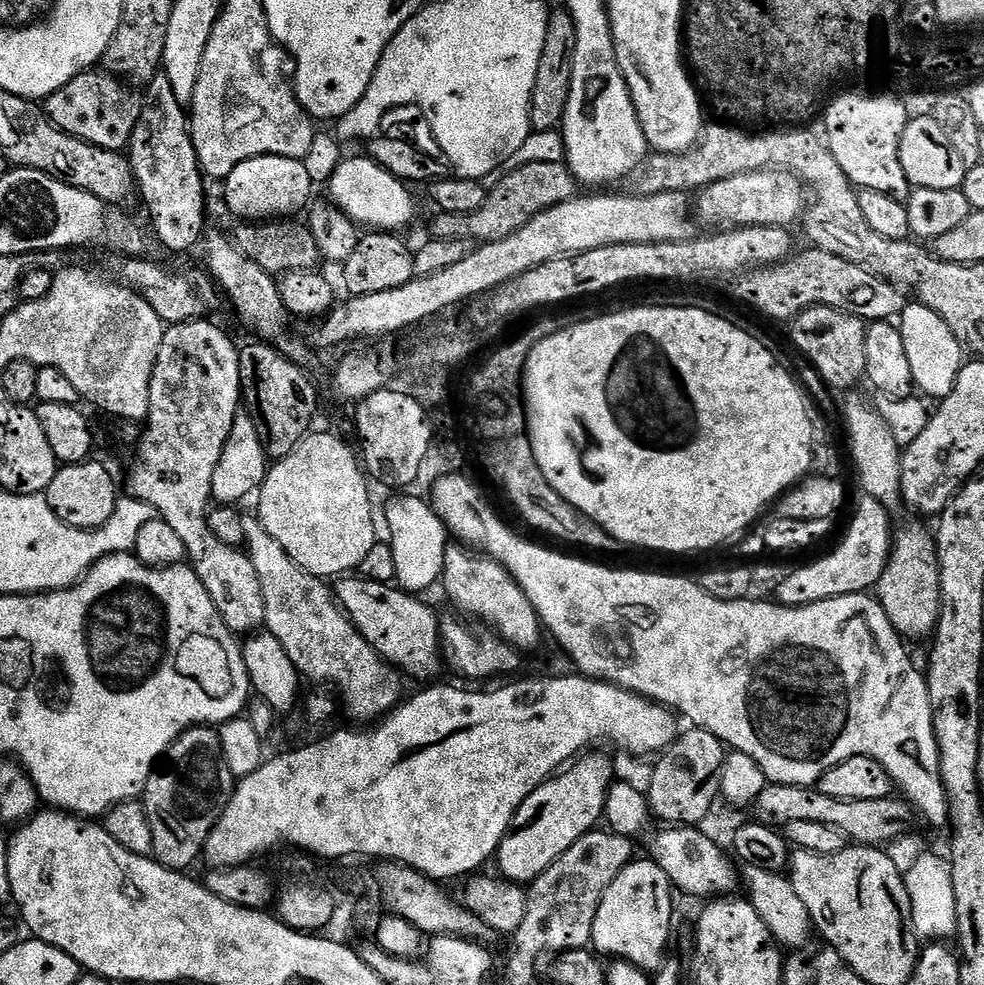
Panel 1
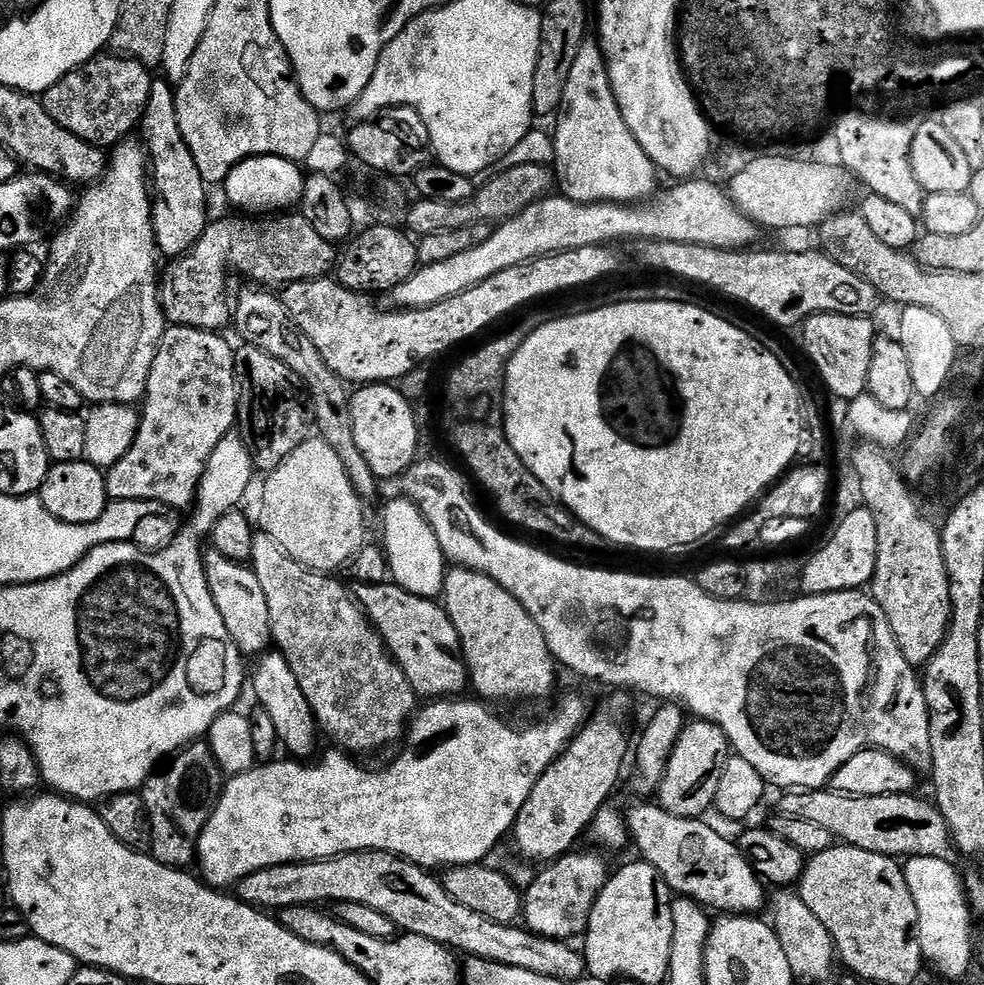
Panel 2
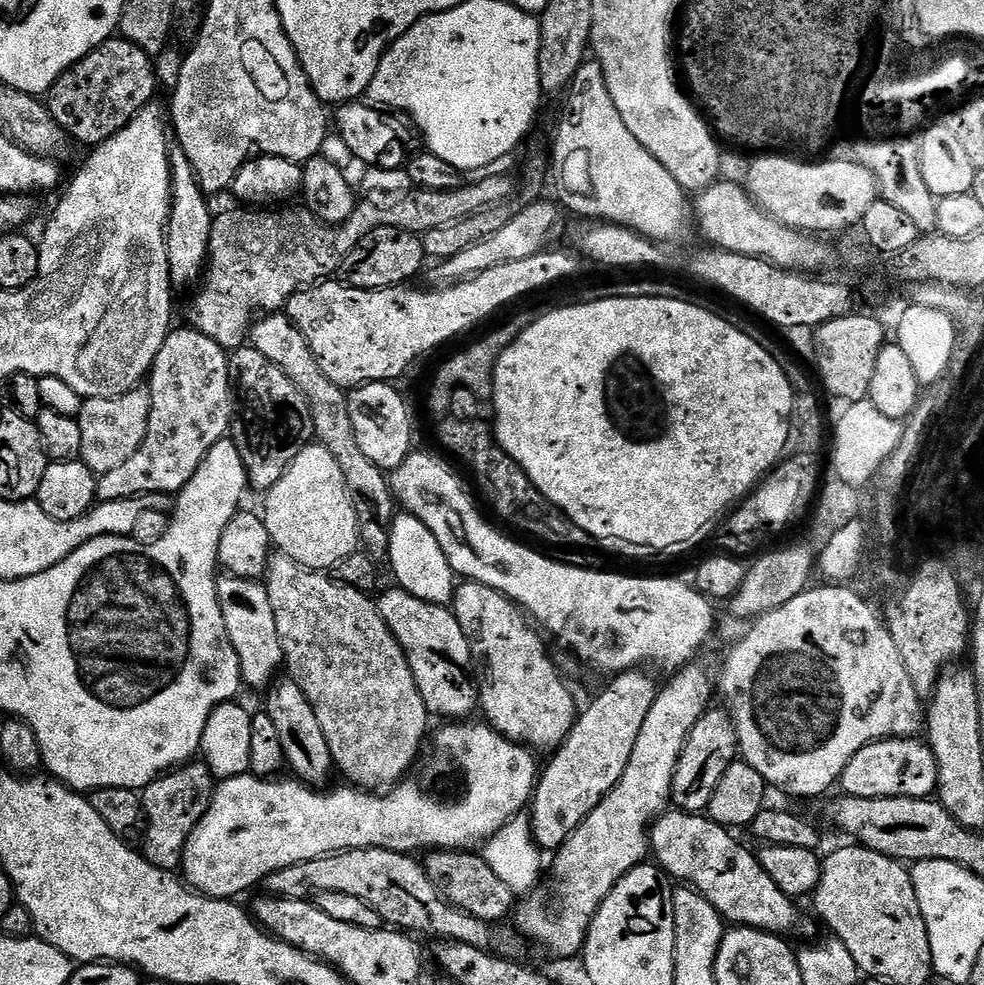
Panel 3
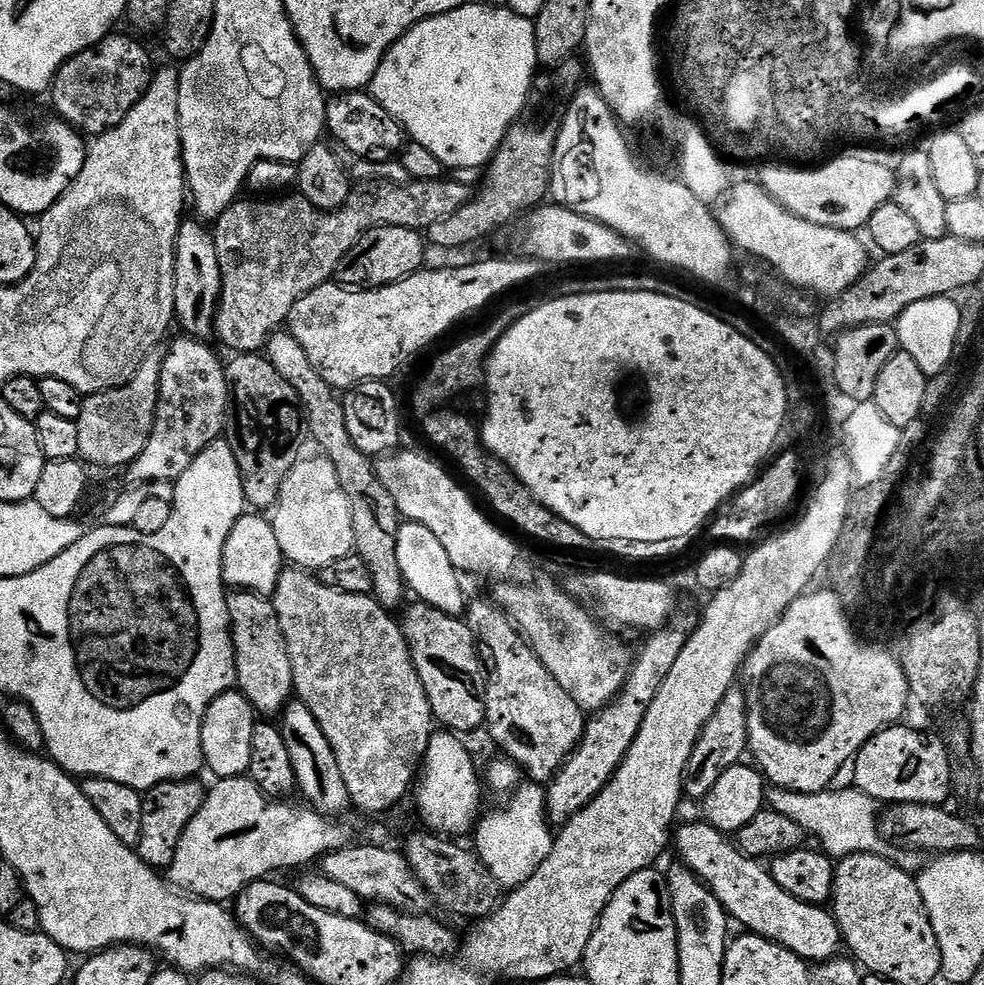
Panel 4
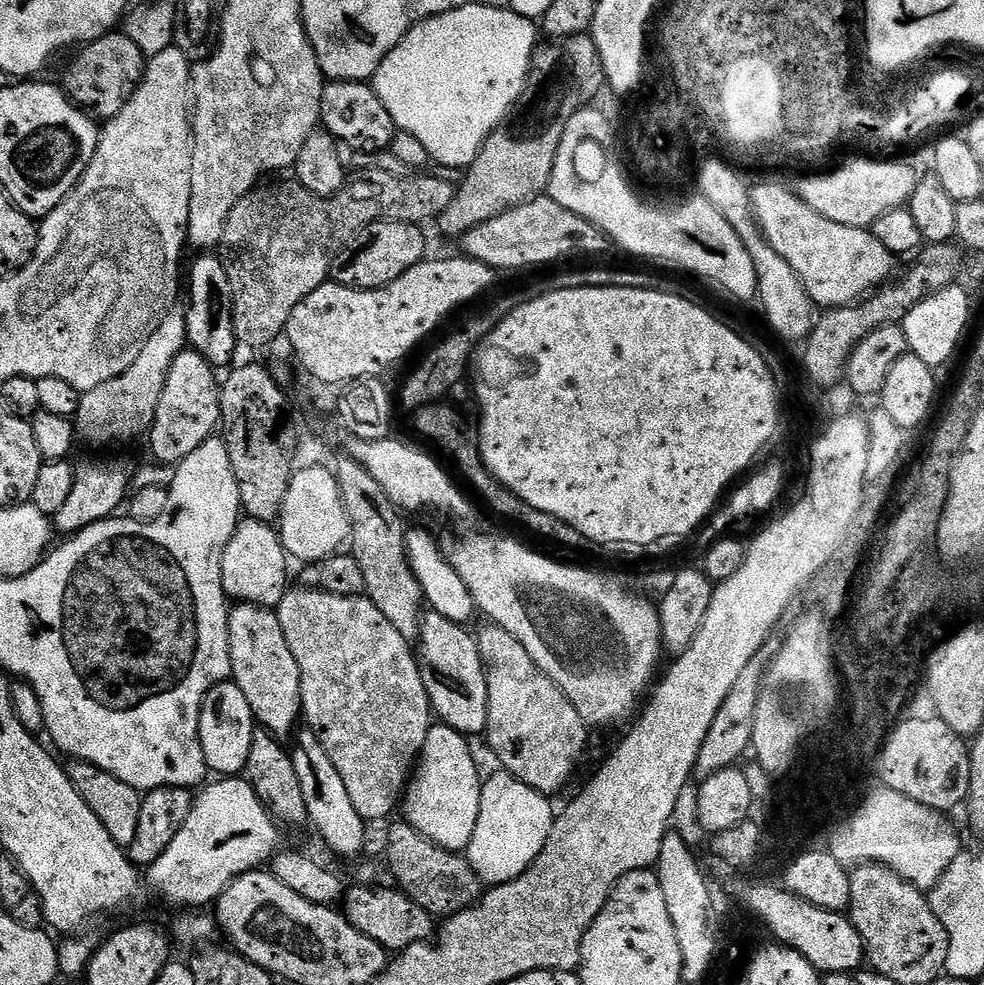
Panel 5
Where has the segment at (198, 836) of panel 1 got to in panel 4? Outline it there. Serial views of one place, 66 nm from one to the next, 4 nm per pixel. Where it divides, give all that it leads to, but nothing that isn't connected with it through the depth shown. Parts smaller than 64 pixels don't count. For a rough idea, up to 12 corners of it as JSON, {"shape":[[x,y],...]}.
{"shape":[[196,778],[143,793],[135,850],[166,870],[206,795]]}

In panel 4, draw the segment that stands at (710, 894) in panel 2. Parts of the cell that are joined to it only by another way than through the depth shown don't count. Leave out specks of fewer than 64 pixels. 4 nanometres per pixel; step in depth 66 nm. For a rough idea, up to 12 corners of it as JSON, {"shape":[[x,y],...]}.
{"shape":[[707,822],[674,848],[741,929],[806,962],[842,948],[827,907],[784,892]]}

